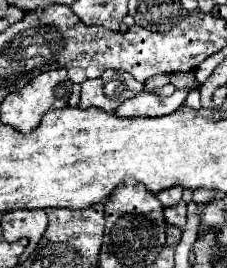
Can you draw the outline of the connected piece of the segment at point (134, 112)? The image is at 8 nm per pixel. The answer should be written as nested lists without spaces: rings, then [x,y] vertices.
[[[178,88],[172,96],[162,98],[162,96],[154,96],[150,92],[140,92],[138,96],[124,100],[124,104],[120,104],[120,108],[114,110],[114,114],[118,114],[120,118],[138,118],[138,116],[168,116],[172,112],[176,112],[186,96],[188,96],[190,88]]]

